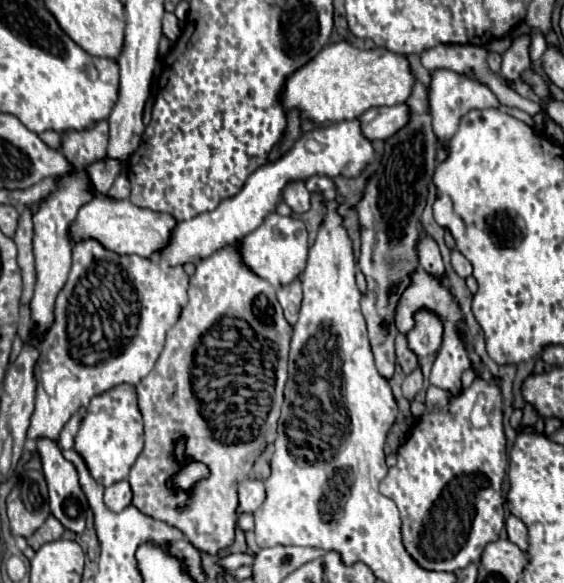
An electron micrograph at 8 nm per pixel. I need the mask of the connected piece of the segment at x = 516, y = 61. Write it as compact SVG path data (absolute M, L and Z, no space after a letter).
M519 35L513 39L511 47L503 53L503 67L501 67L501 77L503 79L519 79L519 75L531 67L529 61L529 45L531 45L531 35Z

